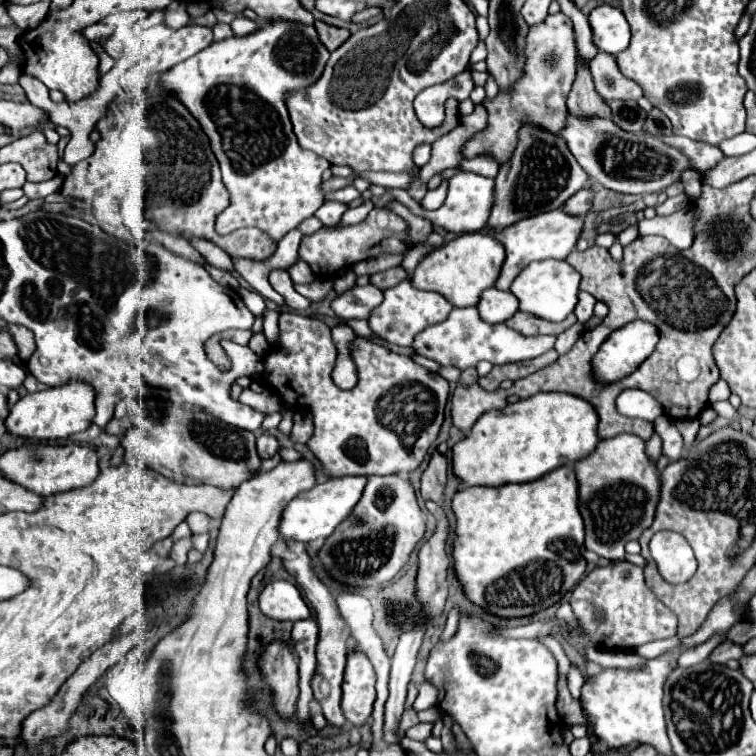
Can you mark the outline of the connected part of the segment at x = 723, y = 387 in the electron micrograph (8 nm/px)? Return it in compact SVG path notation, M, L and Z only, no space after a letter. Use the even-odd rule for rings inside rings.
M717 380L709 390L709 402L713 404L713 402L719 402L719 400L727 400L729 394L731 394L731 390L729 390L727 382L725 380Z

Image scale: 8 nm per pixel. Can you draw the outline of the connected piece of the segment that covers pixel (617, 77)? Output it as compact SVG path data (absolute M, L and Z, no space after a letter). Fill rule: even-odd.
M599 52L589 62L595 90L605 100L639 100L643 96L643 88L637 82L631 82L621 74L617 62L611 54Z

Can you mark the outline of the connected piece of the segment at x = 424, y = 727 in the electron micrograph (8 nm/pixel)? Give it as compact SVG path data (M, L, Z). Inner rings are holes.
M421 722L421 724L417 724L417 726L413 726L413 728L409 728L407 730L407 736L409 738L413 738L413 740L425 740L429 734L431 734L431 730L433 730L433 724L431 722Z

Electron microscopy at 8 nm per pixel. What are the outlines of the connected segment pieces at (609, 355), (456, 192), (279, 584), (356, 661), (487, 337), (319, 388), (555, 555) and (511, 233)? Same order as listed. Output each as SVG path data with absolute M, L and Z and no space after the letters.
M643 320L629 322L617 328L615 332L611 332L607 342L603 342L599 352L591 360L591 372L595 374L595 378L599 378L599 382L607 382L607 384L617 382L617 378L627 378L627 374L633 374L639 368L639 364L655 350L657 342L659 342L659 334L653 324Z
M459 172L457 176L453 176L449 180L449 192L447 192L445 204L437 210L431 210L431 212L423 210L421 204L413 200L405 190L390 188L389 192L397 201L407 206L413 214L431 220L431 224L435 224L435 226L441 226L445 230L461 234L461 232L477 232L487 224L487 218L491 214L491 206L495 202L495 180L479 176L475 172Z
M275 580L267 584L259 594L259 608L273 620L305 620L311 616L309 606L301 598L299 590L287 580Z
M359 648L349 650L345 678L343 678L343 714L355 726L365 724L371 718L375 702L375 670L369 664L365 652Z
M475 306L469 308L453 308L449 318L441 324L429 326L421 334L415 336L413 348L417 354L439 362L441 366L455 366L465 370L469 366L477 366L479 360L489 360L491 364L509 364L527 358L537 358L555 346L555 336L523 336L505 324L487 324L479 318Z
M281 312L279 330L281 330L279 348L265 358L263 382L271 390L275 390L289 406L307 406L313 412L315 434L307 444L329 476L349 476L349 474L387 476L405 474L419 468L443 424L443 410L449 398L449 382L445 378L441 378L439 374L433 376L429 370L415 364L413 358L409 356L397 354L363 336L355 336L351 356L357 368L359 382L345 392L331 382L331 370L335 364L337 350L331 342L329 326L323 320L301 316L295 312Z
M571 466L535 482L499 488L463 488L451 500L457 518L453 568L467 600L499 618L523 618L551 608L571 592L587 570L581 556L583 520L577 510L577 480Z
M551 210L547 214L537 214L535 218L527 218L523 222L517 222L515 226L507 226L503 230L495 230L495 238L505 248L505 262L501 268L501 274L495 282L495 288L509 290L511 282L519 276L519 272L529 266L535 260L565 260L565 256L575 248L575 242L579 238L579 232L583 228L583 220L577 216L569 216L563 210Z

